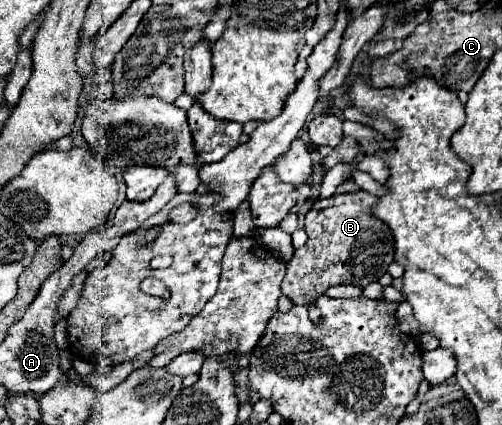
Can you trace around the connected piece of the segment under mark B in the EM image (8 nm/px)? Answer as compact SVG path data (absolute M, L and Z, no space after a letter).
M354 179L338 185L330 199L314 203L304 221L308 243L296 249L282 281L282 293L294 305L314 305L316 297L322 297L332 285L356 285L364 289L388 271L388 265L394 261L392 231L388 231L384 221L368 213L372 203L376 203L376 197L362 191Z

